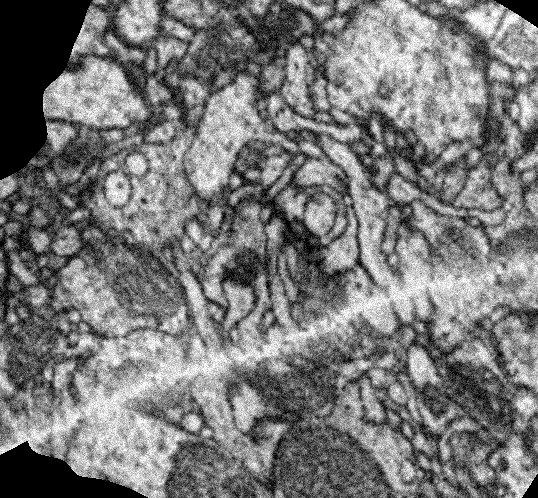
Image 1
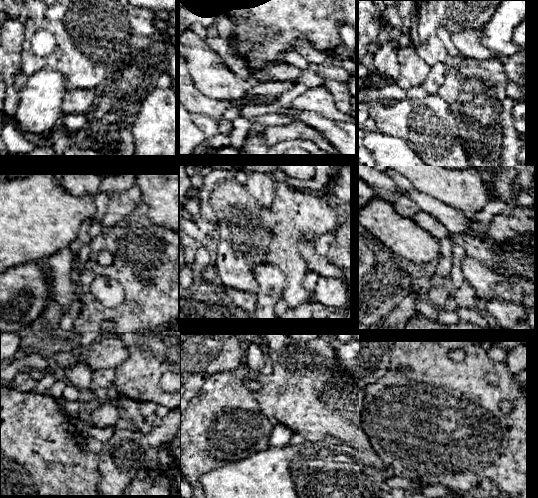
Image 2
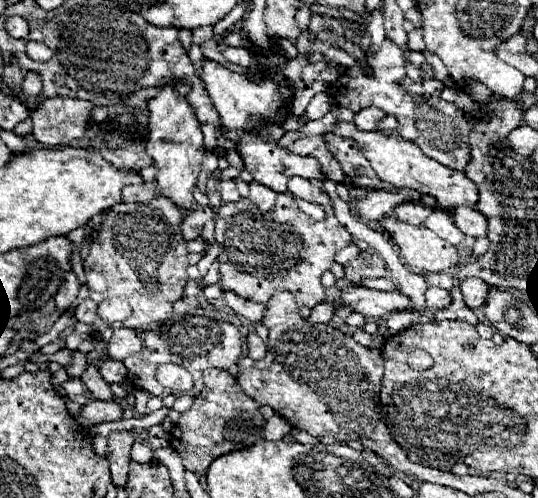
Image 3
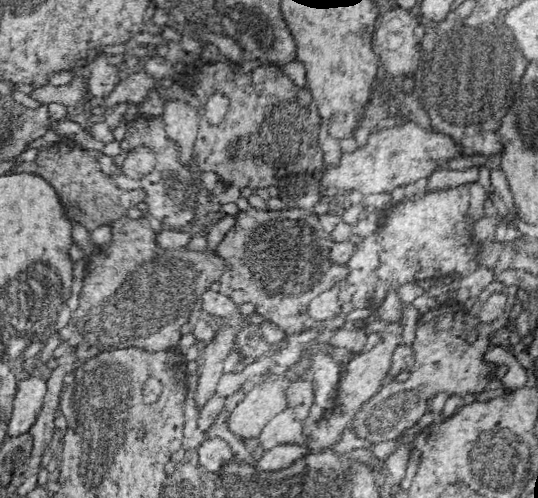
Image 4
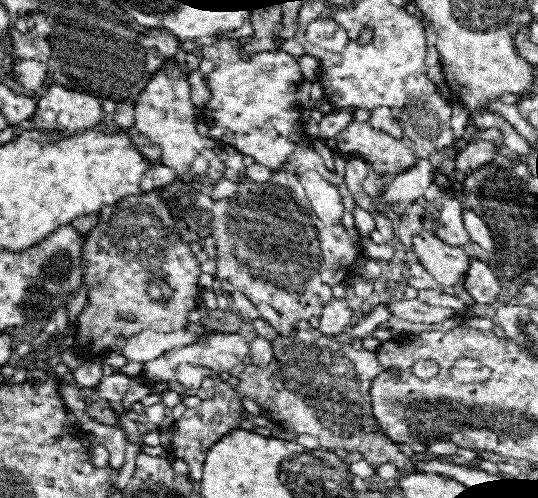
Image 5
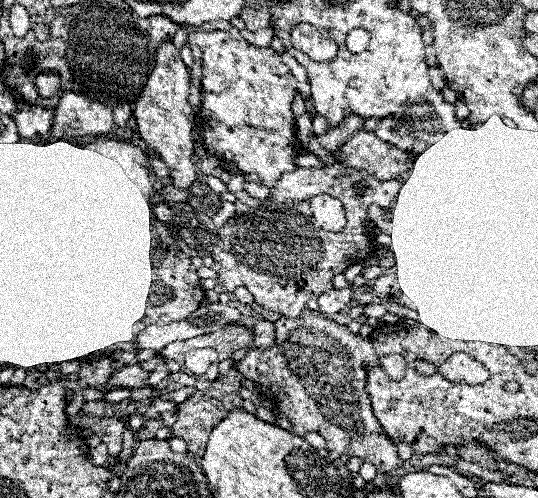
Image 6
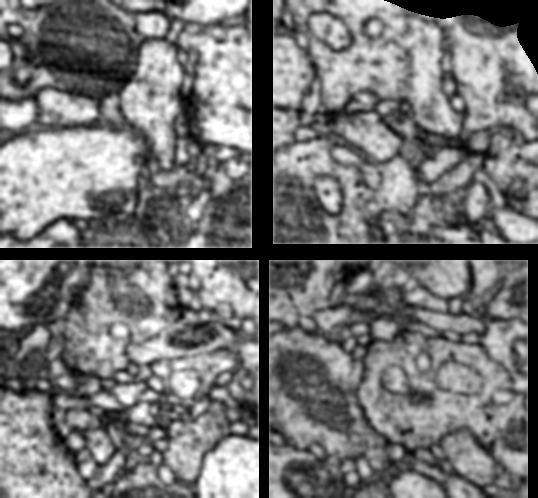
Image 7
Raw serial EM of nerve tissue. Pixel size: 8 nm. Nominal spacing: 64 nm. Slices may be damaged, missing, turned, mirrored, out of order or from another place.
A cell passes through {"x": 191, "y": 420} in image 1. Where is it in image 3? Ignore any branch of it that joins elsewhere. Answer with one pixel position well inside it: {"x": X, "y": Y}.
{"x": 275, "y": 428}

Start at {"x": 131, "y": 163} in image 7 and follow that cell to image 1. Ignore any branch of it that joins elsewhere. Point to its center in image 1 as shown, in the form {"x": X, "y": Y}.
{"x": 96, "y": 94}

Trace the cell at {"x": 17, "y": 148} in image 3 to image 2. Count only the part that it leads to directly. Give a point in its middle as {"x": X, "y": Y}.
{"x": 16, "y": 143}

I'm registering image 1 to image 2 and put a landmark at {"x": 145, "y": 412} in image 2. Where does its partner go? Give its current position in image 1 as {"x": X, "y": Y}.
{"x": 71, "y": 317}

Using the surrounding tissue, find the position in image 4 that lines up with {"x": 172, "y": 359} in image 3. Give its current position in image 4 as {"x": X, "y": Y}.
{"x": 158, "y": 160}

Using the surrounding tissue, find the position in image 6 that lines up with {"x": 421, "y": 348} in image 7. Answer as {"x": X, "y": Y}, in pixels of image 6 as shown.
{"x": 428, "y": 337}

